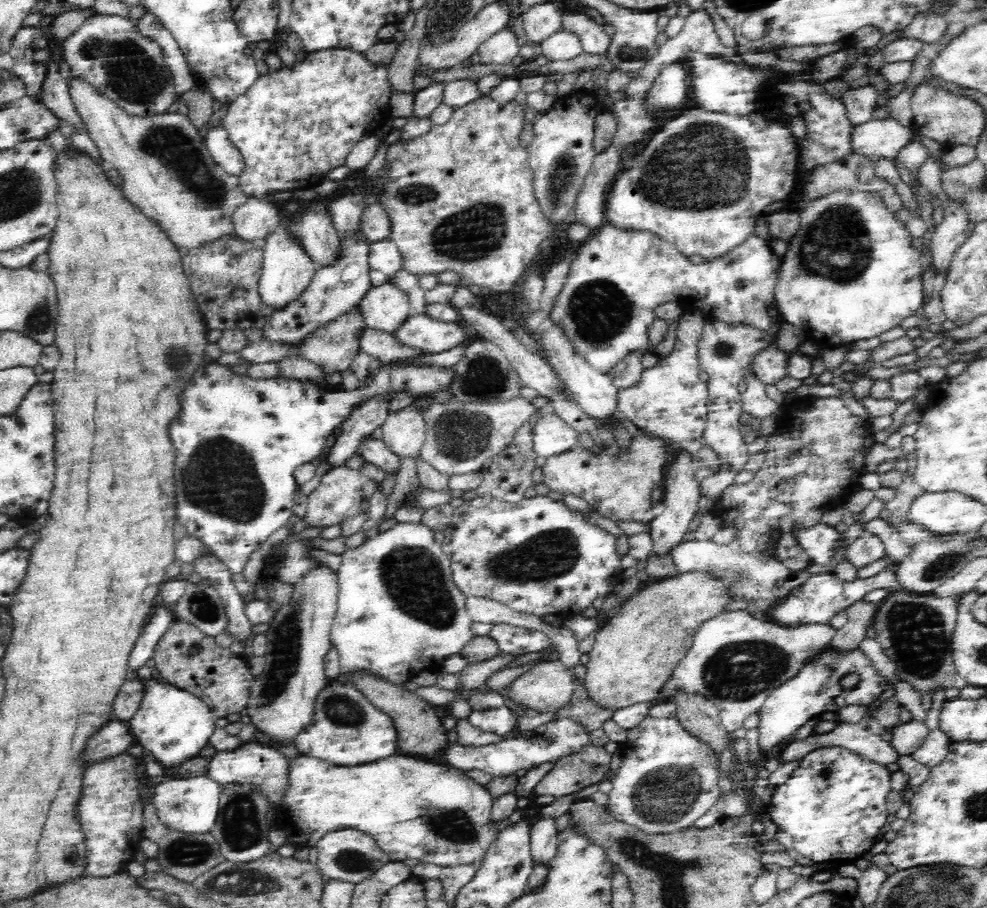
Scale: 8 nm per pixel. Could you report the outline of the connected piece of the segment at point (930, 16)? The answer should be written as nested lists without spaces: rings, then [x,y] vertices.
[[[919,9],[912,22],[903,28],[899,37],[915,38],[924,44],[938,42],[946,30],[949,22],[934,10]]]

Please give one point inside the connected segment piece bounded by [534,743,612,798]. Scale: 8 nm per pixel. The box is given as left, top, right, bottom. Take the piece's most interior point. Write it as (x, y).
(574, 772)

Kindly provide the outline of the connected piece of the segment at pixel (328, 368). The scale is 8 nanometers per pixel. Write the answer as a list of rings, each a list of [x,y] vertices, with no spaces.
[[[354,306],[340,315],[336,315],[329,322],[314,327],[309,334],[306,334],[297,346],[297,352],[306,360],[313,362],[317,368],[324,370],[326,374],[333,372],[344,372],[348,370],[359,350],[360,336],[366,329],[366,317],[360,307]]]

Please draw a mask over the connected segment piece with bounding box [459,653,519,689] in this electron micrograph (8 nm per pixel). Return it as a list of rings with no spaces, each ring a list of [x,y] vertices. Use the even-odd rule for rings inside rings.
[[[505,653],[484,662],[469,663],[464,670],[459,672],[459,683],[464,689],[479,689],[494,672],[506,667],[519,655]]]

